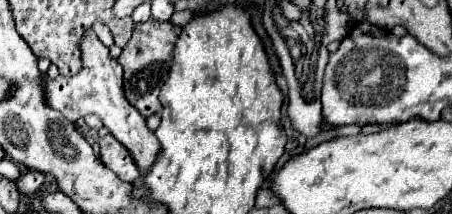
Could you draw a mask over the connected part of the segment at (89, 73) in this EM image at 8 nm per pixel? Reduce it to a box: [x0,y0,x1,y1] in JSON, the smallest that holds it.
[42,29,160,177]

